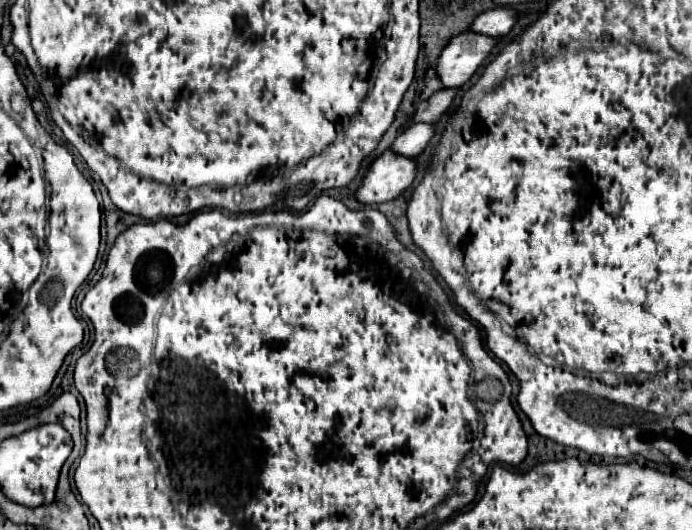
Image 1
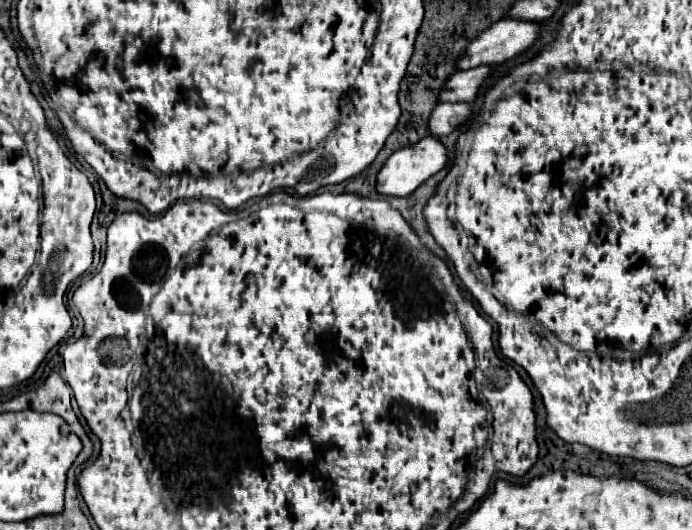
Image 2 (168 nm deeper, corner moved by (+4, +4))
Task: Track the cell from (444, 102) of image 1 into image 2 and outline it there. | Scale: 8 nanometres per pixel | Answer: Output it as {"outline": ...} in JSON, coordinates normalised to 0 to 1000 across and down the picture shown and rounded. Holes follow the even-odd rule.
{"outline":[[[691,125],[682,132],[659,136],[656,143],[647,147],[642,166],[636,170],[633,192],[650,192],[650,196],[685,192],[699,147],[708,143],[708,136],[711,136],[711,125]]]}

